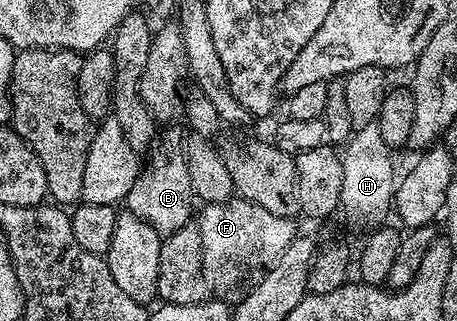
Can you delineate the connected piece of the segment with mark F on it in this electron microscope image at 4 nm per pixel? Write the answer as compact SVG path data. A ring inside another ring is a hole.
M233 197L224 203L204 204L200 208L196 225L203 237L205 280L209 282L212 294L225 301L236 300L252 291L259 281L263 281L263 277L275 265L275 261L279 261L279 257L283 257L283 249L287 249L287 245L291 245L291 241L295 238L293 219L275 217L275 213L267 213L267 209L263 209L263 205L255 205L240 197Z

